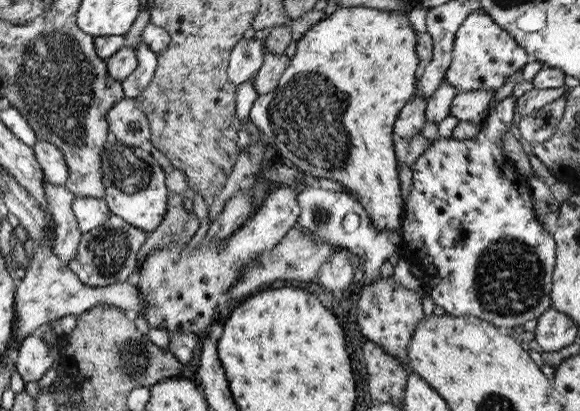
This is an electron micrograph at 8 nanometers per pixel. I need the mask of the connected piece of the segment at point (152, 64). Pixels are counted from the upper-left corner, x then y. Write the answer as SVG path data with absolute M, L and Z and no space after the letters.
M141 41L137 43L133 51L137 59L137 67L133 73L120 82L124 98L131 99L138 96L141 90L151 82L157 63L156 55L149 52L145 43Z

